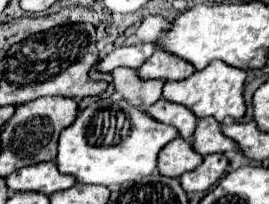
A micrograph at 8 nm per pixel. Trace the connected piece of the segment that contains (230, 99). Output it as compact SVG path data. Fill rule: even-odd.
M211 61L205 69L195 71L191 77L181 81L167 81L163 87L163 99L181 103L185 107L191 107L197 117L215 117L219 123L231 115L233 119L241 119L247 111L243 89L245 89L247 71L231 67L223 61Z

